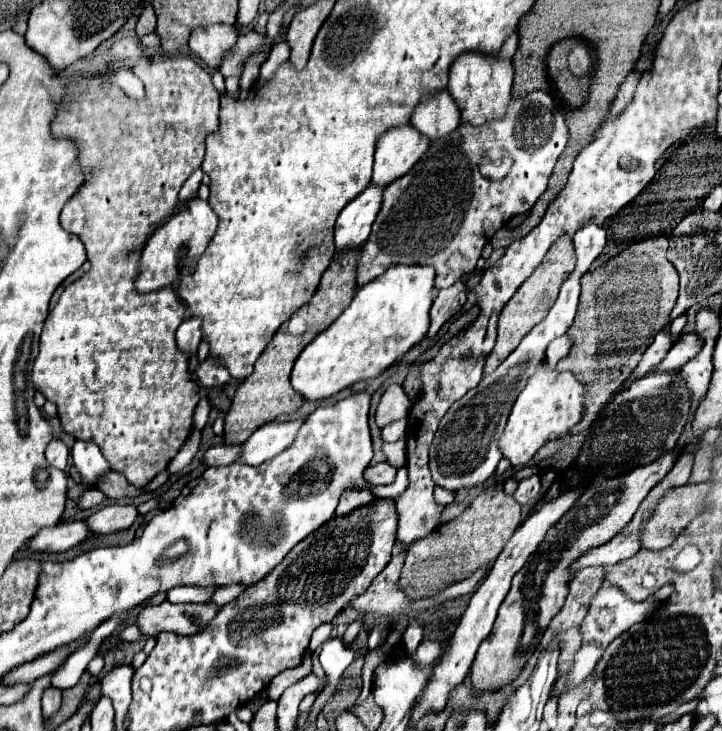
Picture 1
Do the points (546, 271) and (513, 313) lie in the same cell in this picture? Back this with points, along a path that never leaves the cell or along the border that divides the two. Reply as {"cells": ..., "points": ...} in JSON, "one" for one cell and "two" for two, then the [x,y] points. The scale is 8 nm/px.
{"cells":"one","points":[[521,309]]}

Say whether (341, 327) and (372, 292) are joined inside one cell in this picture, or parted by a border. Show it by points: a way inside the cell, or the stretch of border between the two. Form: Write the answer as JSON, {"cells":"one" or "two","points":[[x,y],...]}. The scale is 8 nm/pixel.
{"cells":"one","points":[[348,324]]}

